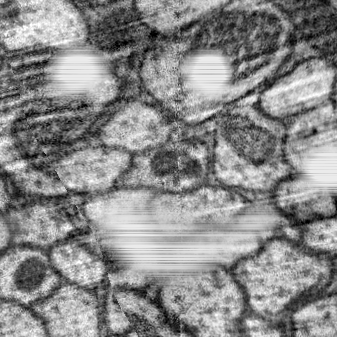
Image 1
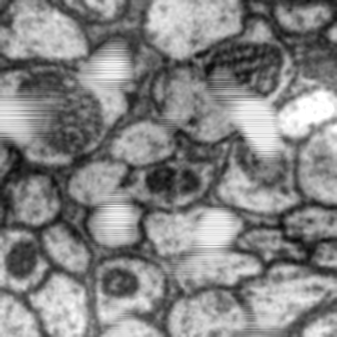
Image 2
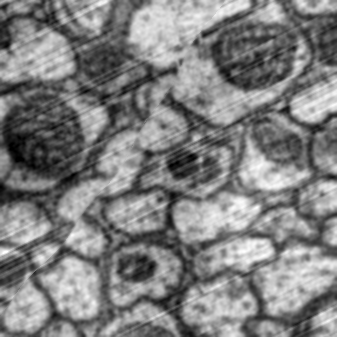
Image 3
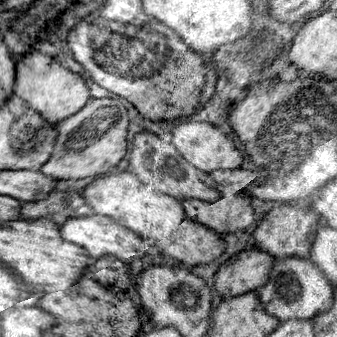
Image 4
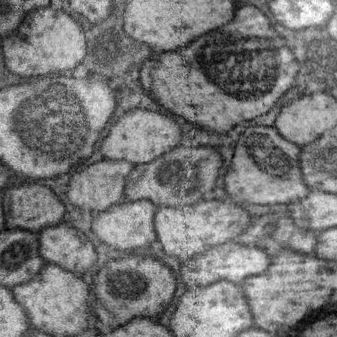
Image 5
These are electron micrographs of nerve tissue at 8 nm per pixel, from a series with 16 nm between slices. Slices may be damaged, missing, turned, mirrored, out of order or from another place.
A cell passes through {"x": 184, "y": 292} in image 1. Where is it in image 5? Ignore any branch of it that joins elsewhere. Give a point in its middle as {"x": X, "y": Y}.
{"x": 207, "y": 320}

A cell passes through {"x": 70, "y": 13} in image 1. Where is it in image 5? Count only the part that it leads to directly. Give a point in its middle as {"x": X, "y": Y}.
{"x": 45, "y": 43}

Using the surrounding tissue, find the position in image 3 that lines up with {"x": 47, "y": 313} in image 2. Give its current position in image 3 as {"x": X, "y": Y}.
{"x": 59, "y": 292}

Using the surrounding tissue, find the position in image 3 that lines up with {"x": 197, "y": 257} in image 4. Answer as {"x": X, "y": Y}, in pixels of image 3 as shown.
{"x": 127, "y": 226}

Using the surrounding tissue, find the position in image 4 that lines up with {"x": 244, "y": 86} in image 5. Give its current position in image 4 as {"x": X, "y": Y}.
{"x": 126, "y": 67}

